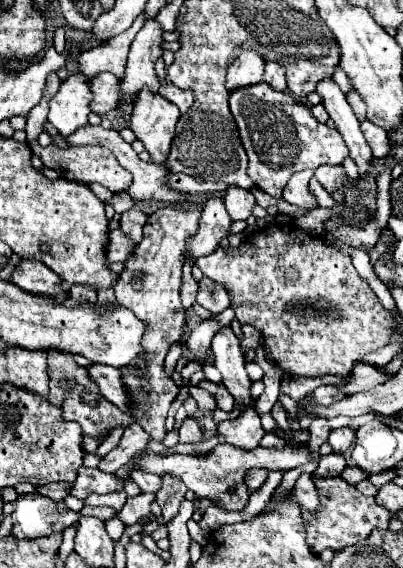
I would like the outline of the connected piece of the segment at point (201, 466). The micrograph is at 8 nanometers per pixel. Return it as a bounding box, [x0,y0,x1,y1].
[132,443,310,511]

